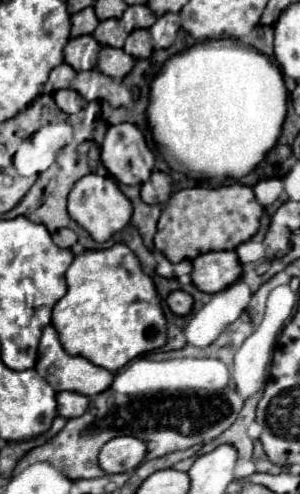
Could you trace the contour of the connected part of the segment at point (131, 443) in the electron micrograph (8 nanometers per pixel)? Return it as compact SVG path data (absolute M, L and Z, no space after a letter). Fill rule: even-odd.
M113 437L99 451L99 467L105 473L133 471L145 457L147 447L137 437Z

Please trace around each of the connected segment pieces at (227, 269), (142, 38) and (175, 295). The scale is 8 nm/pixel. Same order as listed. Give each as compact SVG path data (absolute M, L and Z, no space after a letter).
M215 251L195 257L191 281L199 291L217 293L235 283L241 275L241 263L235 251Z
M135 29L127 41L123 51L135 59L149 59L153 53L153 45L151 45L151 35L147 29Z
M171 291L167 295L167 305L175 315L187 315L193 307L193 297L185 291Z

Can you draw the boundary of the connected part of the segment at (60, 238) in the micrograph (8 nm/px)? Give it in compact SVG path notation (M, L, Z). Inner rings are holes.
M59 229L53 233L53 241L57 247L73 247L77 243L77 235L71 229Z

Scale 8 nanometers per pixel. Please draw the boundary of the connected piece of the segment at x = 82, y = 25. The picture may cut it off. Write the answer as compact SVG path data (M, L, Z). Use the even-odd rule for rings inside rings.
M87 7L87 9L79 11L79 13L75 13L71 17L71 23L73 23L71 37L79 37L79 35L91 35L95 31L95 27L99 25L99 19L95 17L93 7Z

